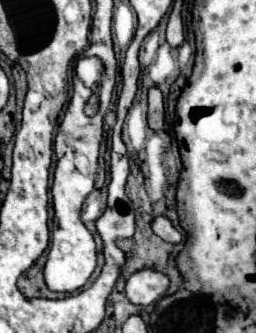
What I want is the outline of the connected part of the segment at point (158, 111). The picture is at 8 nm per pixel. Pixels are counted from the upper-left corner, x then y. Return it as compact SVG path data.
M157 87L149 91L149 127L153 131L160 130L165 124L163 95Z

